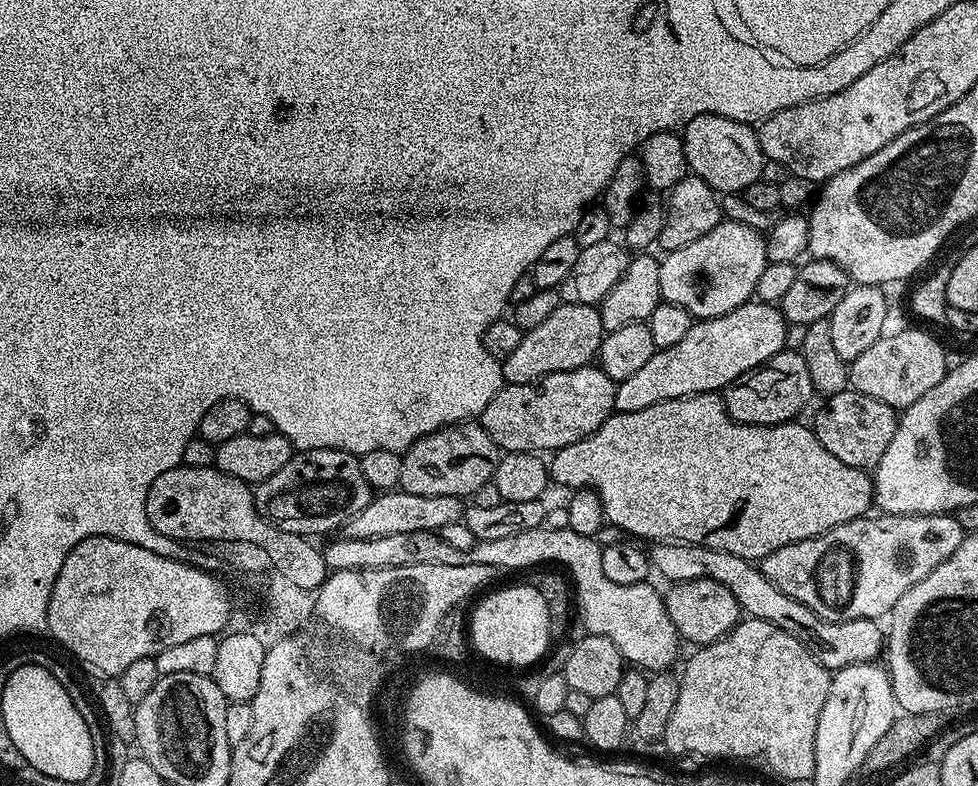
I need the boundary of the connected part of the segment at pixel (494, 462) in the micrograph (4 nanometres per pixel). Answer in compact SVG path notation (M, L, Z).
M478 422L450 424L423 436L402 456L402 478L399 491L427 496L471 498L478 486L486 486L498 466L501 449Z

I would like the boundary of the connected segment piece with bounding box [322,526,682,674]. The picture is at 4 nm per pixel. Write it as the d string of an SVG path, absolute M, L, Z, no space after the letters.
M541 526L534 530L522 530L522 534L510 534L510 538L490 538L478 540L469 552L454 550L450 542L440 537L439 532L415 532L414 534L385 534L382 538L346 538L341 535L337 540L332 540L328 545L323 545L324 561L332 572L357 572L358 570L382 570L394 566L414 566L425 564L426 566L466 566L477 564L478 566L490 566L493 570L500 568L532 568L535 564L548 564L553 560L570 577L574 585L574 596L578 601L578 608L584 611L584 624L589 633L602 638L610 638L614 646L624 656L629 665L640 670L647 670L655 674L671 669L676 655L680 652L682 641L674 622L670 622L670 614L666 614L663 595L651 588L651 583L645 582L634 586L618 586L618 582L610 582L606 574L602 574L601 545L590 536L575 533L570 527L548 528Z

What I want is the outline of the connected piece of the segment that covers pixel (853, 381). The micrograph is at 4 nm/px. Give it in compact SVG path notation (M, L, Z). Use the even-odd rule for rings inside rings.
M904 328L901 332L889 331L870 346L870 350L862 350L858 358L854 358L848 364L848 383L851 391L861 392L870 398L878 398L878 402L886 402L886 406L897 410L909 408L926 390L934 390L938 382L948 373L950 359L944 353L944 348L928 332L923 332L920 328Z

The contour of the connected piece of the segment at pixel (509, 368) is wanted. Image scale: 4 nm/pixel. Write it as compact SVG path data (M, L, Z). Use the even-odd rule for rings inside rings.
M561 302L558 310L546 318L546 322L527 329L514 354L502 361L505 381L510 384L530 384L552 372L589 367L597 359L605 335L597 305Z

